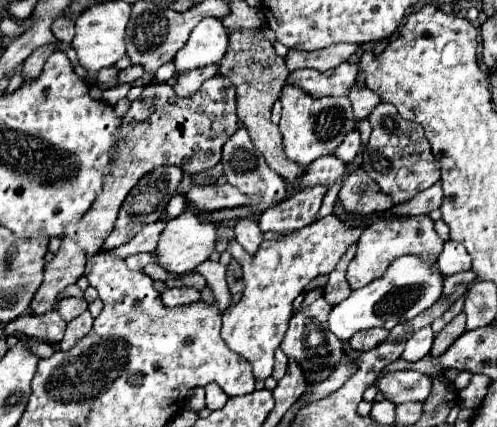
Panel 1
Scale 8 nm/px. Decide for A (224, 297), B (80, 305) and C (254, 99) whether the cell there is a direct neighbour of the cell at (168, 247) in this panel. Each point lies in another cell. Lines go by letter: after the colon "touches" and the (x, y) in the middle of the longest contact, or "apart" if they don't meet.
A: touches (199, 264)
B: apart
C: apart

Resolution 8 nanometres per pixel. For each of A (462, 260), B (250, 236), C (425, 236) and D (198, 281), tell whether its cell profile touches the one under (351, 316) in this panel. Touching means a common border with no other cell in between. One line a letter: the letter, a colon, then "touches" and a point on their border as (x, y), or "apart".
A: touches (439, 268)
B: apart
C: touches (390, 264)
D: apart

